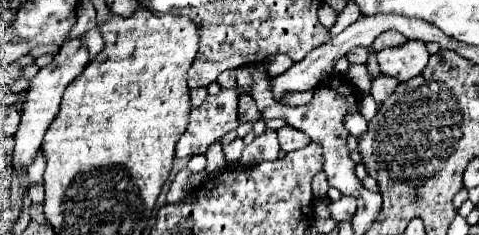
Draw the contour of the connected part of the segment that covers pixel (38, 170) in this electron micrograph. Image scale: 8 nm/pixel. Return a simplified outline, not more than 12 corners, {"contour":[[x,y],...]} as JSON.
{"contour":[[37,152],[27,168],[31,184],[43,178],[45,156]]}

